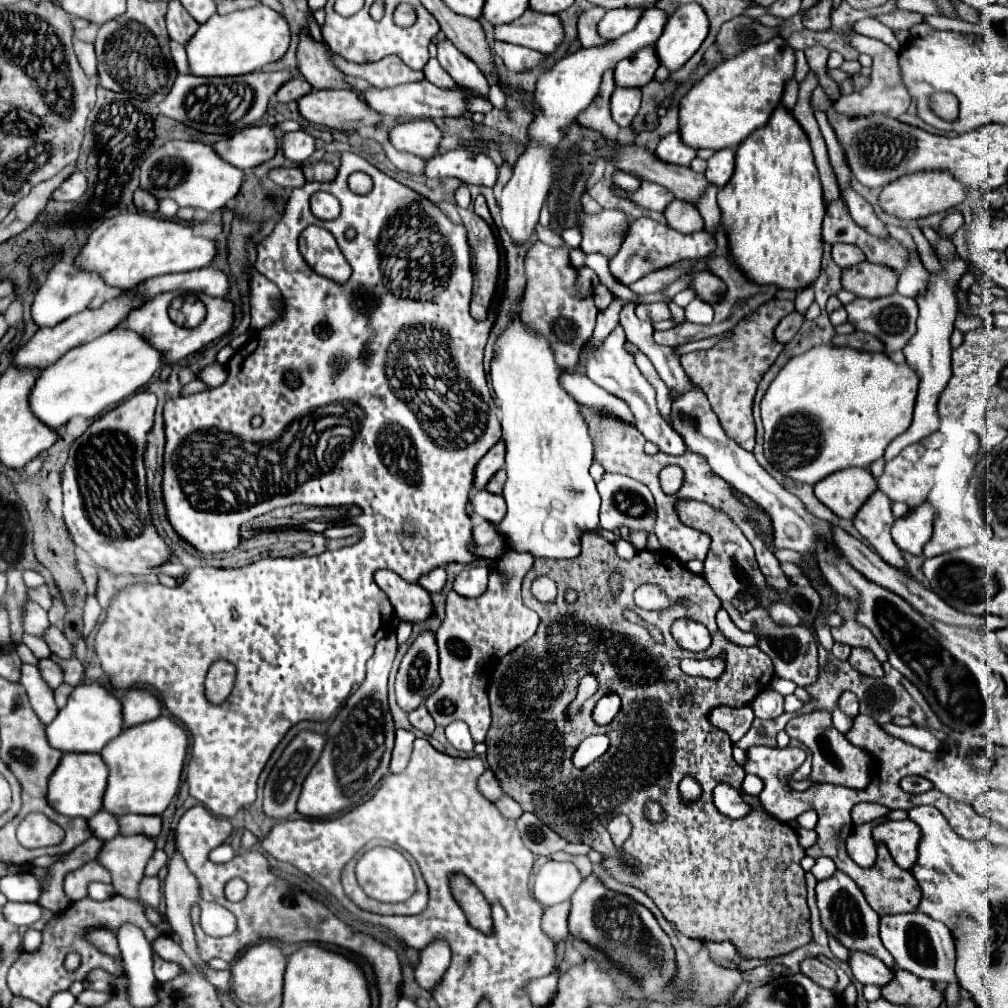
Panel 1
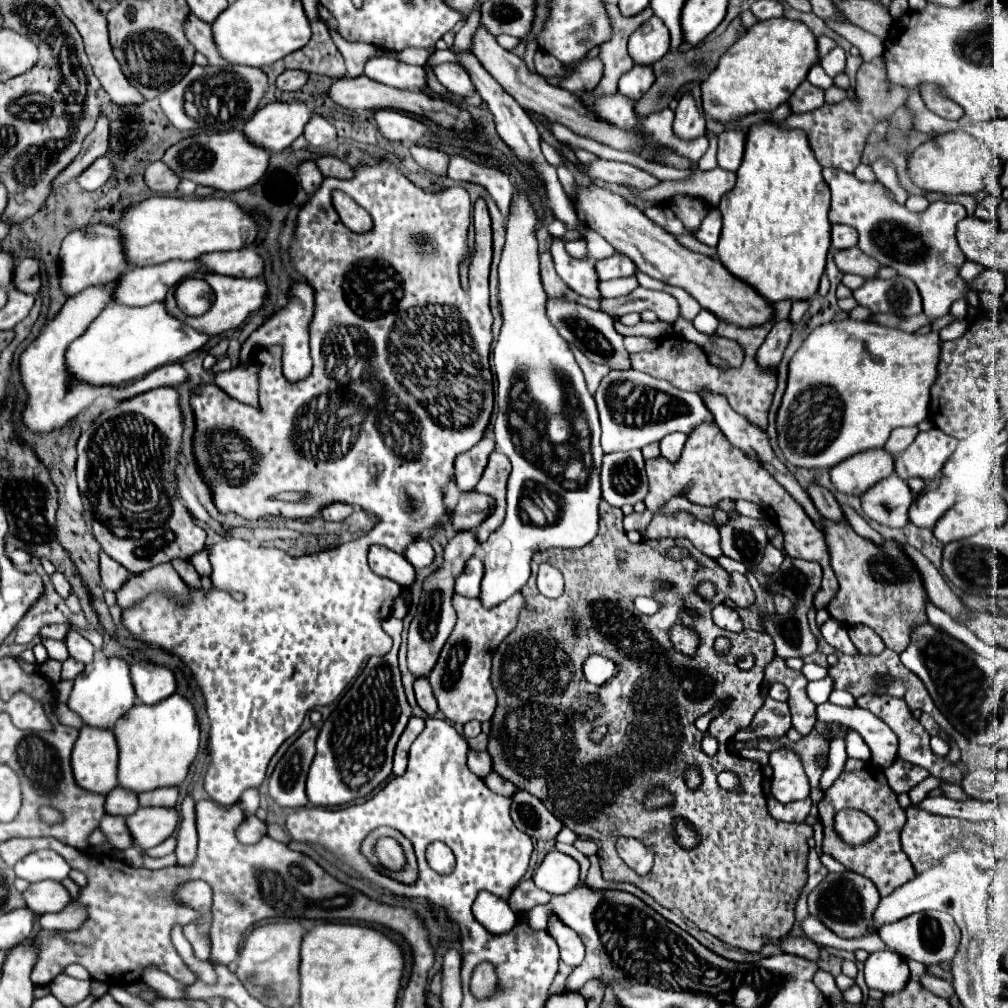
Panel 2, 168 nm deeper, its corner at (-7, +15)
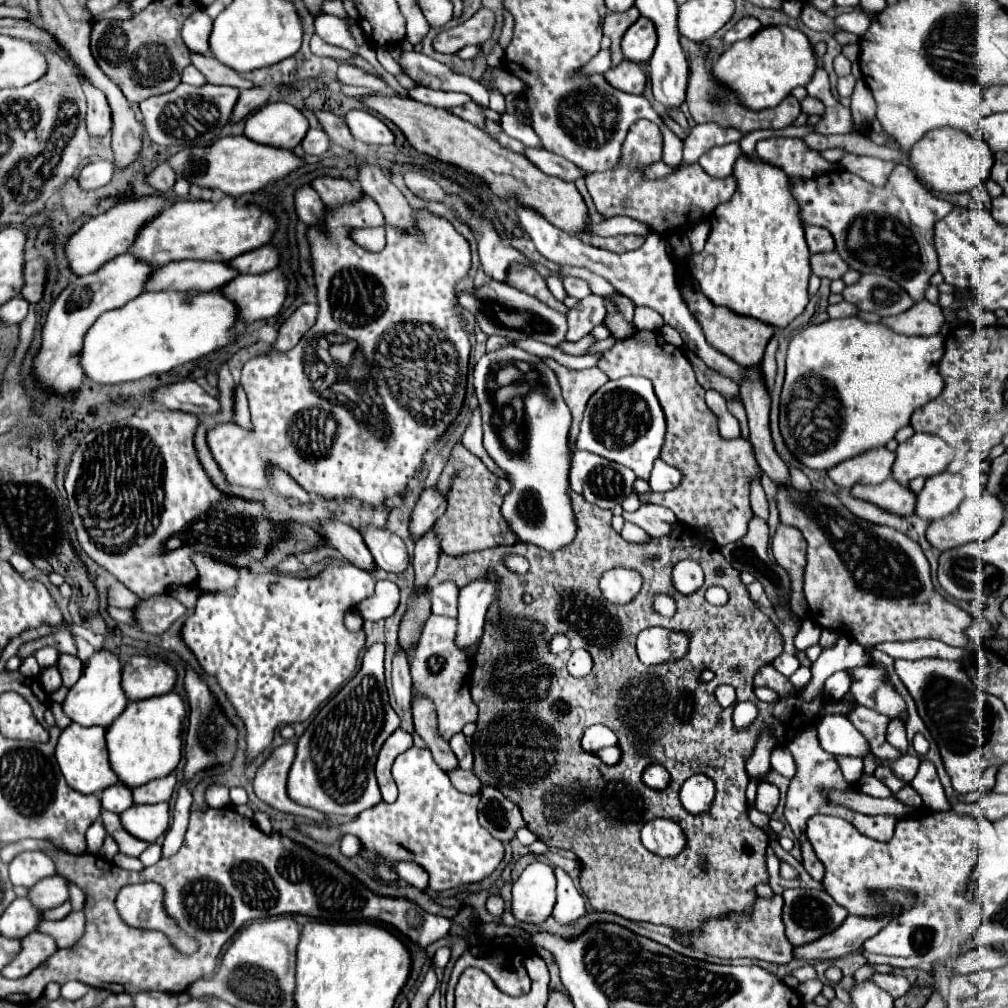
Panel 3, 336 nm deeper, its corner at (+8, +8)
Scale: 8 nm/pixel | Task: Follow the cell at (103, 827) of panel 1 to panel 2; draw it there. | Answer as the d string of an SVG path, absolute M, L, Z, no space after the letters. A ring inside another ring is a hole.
M116 786L108 796L104 810L110 816L130 816L138 808L138 796L134 792L124 792L124 788Z

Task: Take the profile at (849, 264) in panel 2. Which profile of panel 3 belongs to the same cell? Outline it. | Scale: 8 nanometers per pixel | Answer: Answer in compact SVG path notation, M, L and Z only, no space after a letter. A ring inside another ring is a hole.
M837 251L815 253L809 257L809 263L811 263L811 273L827 279L839 279L849 269L847 263L837 255Z

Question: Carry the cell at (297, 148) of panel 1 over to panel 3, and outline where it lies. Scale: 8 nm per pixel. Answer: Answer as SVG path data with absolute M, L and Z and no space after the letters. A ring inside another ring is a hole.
M309 129L301 145L303 145L303 149L305 149L307 155L323 155L323 153L327 153L331 141L329 141L329 137L327 137L325 131L321 131L321 129Z

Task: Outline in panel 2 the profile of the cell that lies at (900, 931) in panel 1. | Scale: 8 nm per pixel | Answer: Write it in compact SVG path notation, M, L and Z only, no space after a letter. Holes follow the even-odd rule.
M932 910L932 912L916 912L912 916L906 916L902 920L884 924L878 930L878 936L884 940L884 944L898 952L904 958L922 962L926 966L930 964L950 964L958 950L958 940L954 932L954 918L948 912Z

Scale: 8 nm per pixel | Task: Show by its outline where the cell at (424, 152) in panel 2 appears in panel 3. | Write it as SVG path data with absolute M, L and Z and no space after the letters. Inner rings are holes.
M405 173L405 185L409 187L409 191L425 201L439 201L445 203L447 195L443 193L443 189L429 177L421 175L421 173Z

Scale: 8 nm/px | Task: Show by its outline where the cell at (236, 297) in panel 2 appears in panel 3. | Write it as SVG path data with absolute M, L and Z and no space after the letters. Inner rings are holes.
M281 269L261 275L239 275L223 287L227 299L239 307L239 319L245 323L275 317L287 297L289 281Z

